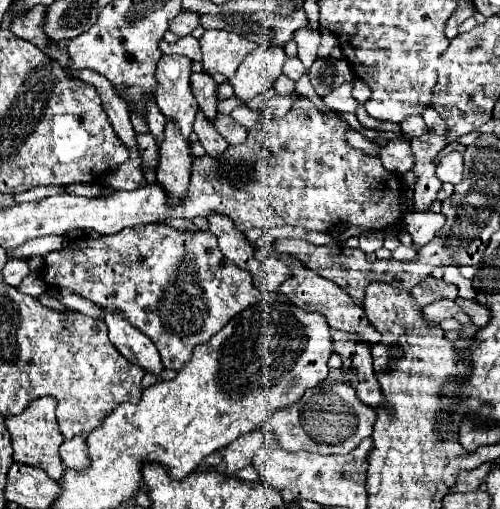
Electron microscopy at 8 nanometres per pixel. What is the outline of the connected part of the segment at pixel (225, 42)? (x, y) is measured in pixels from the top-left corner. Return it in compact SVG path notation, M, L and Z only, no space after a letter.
M207 30L201 40L201 64L205 74L223 74L225 78L231 78L241 64L241 60L257 48L257 44L245 40L239 34L227 32L227 30Z

